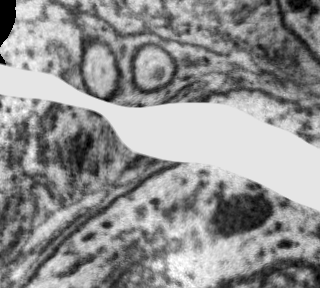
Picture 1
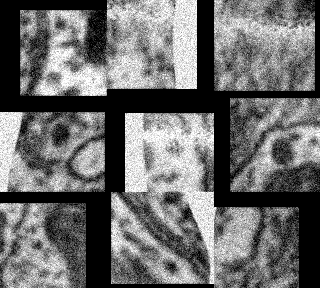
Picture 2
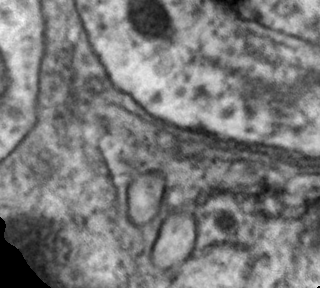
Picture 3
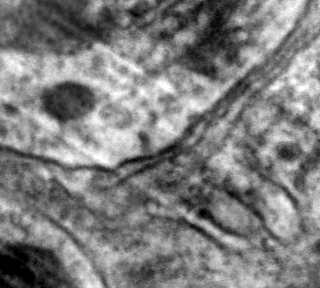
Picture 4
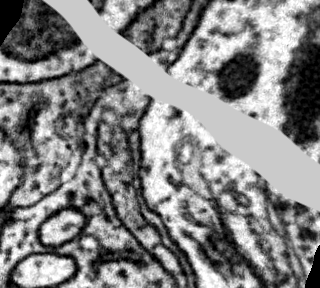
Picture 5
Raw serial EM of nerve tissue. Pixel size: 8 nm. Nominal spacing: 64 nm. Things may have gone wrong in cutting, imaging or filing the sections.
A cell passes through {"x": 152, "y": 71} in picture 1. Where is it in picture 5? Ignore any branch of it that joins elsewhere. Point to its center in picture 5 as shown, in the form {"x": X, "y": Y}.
{"x": 63, "y": 226}

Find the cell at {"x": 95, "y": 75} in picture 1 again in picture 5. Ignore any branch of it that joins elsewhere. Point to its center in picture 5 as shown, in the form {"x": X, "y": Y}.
{"x": 34, "y": 272}

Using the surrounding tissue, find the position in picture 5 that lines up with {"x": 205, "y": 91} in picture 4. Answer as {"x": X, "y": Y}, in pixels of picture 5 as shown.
{"x": 190, "y": 234}

